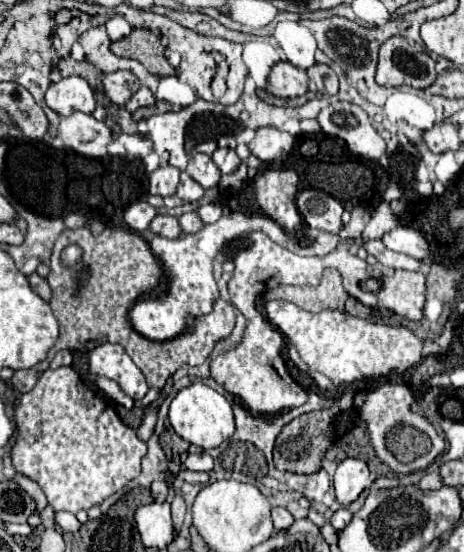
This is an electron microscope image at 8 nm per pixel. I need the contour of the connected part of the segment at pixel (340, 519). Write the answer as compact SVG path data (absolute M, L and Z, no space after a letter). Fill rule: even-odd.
M338 509L338 511L334 511L334 515L332 515L332 519L330 519L330 523L332 523L332 527L336 529L336 531L340 531L340 529L344 529L346 527L346 523L352 519L352 513L348 511L348 509Z

